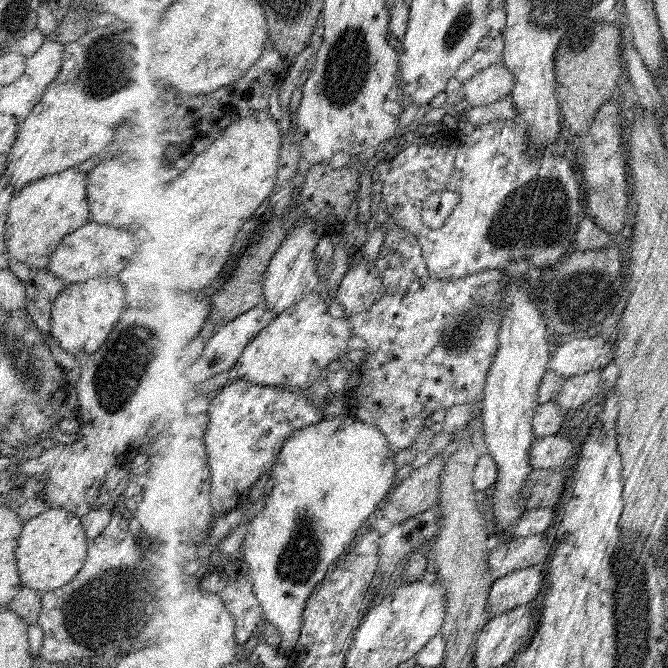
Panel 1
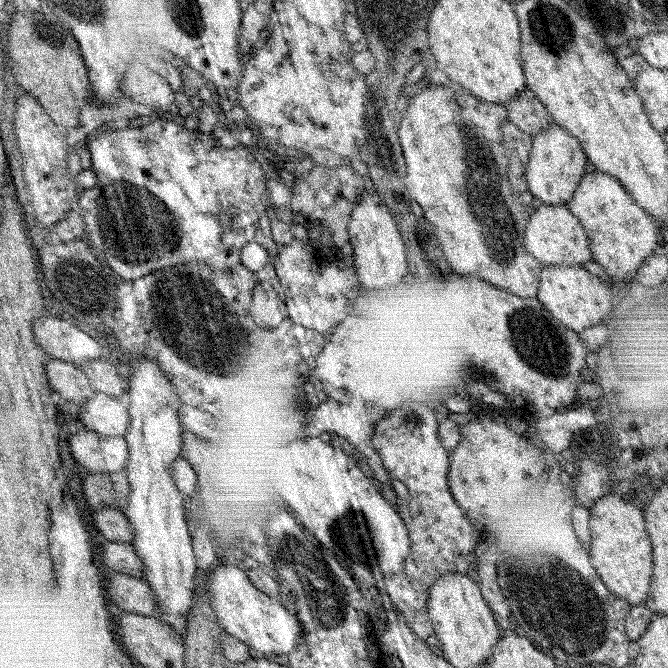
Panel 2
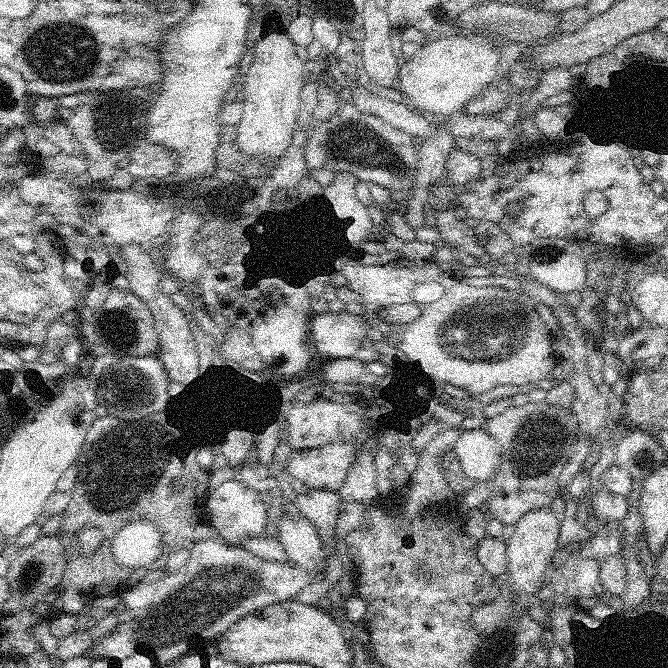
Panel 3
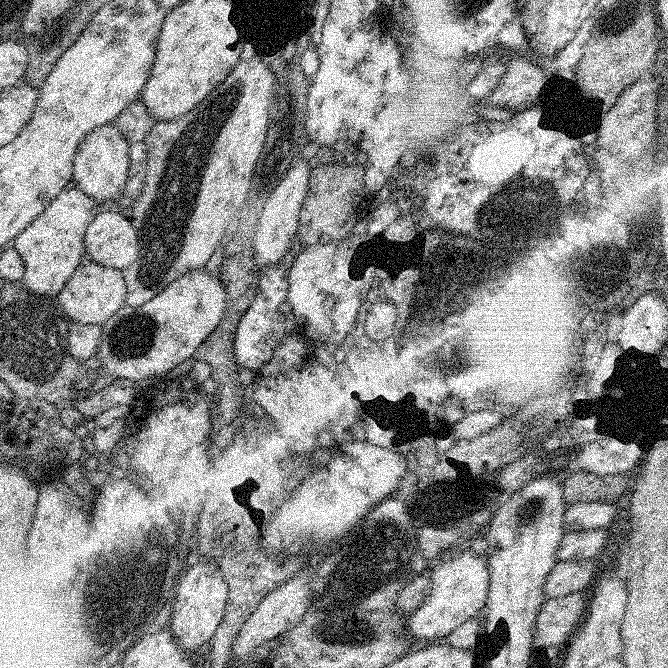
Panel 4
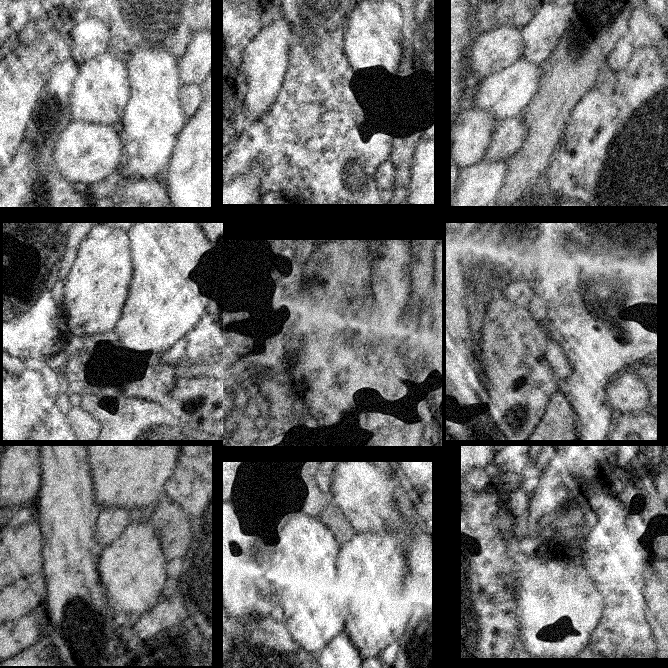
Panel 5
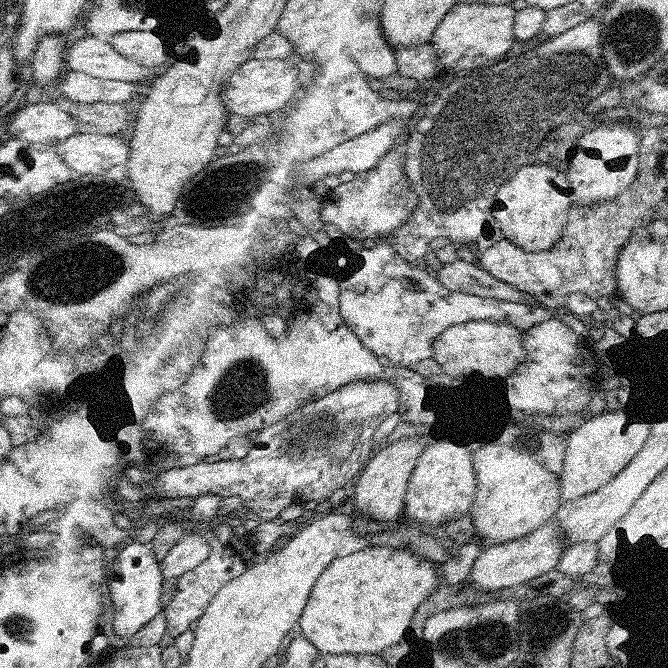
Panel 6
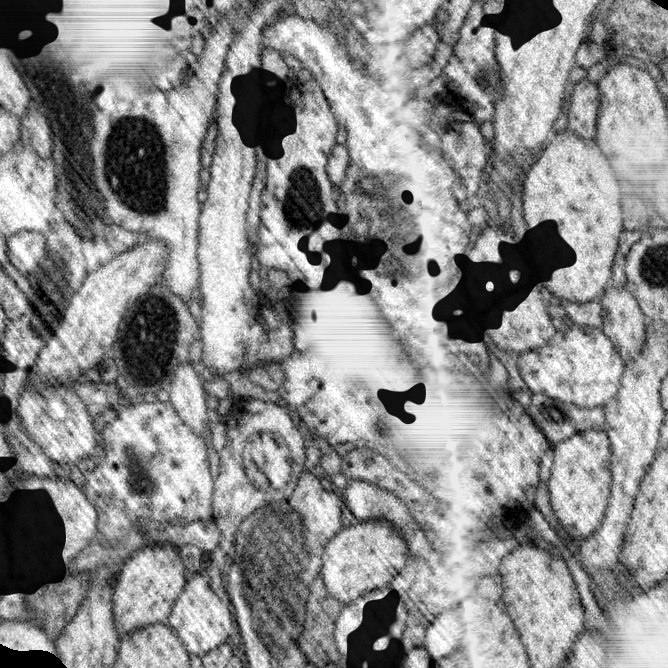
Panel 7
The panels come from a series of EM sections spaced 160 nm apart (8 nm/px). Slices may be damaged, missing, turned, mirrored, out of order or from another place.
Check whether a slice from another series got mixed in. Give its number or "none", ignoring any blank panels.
3

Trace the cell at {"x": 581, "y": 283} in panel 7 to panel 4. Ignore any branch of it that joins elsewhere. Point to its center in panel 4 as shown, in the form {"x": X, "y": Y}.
{"x": 204, "y": 40}

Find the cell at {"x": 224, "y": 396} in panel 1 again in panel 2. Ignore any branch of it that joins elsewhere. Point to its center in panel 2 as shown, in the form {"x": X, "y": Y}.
{"x": 405, "y": 442}

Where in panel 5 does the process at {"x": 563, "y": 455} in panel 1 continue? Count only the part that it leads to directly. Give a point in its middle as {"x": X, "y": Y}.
{"x": 498, "y": 47}

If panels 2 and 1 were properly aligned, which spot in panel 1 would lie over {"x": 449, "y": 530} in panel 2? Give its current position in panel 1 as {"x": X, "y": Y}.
{"x": 212, "y": 525}

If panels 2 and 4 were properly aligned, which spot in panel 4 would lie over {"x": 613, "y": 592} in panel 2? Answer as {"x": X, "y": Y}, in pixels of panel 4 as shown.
{"x": 71, "y": 584}

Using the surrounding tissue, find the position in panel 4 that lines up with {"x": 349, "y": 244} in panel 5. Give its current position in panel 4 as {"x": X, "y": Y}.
{"x": 320, "y": 221}

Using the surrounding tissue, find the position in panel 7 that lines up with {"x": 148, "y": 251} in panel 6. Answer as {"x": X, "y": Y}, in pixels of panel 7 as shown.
{"x": 164, "y": 240}

